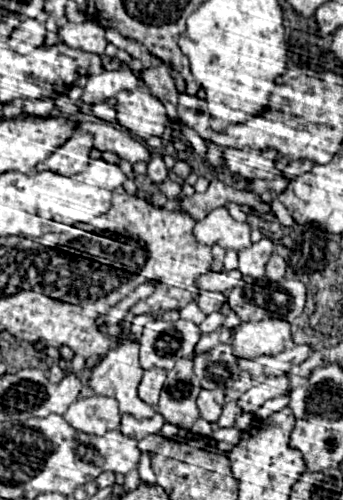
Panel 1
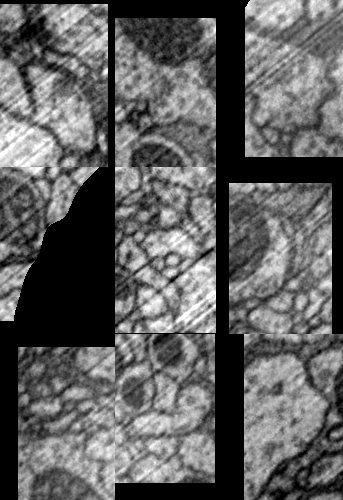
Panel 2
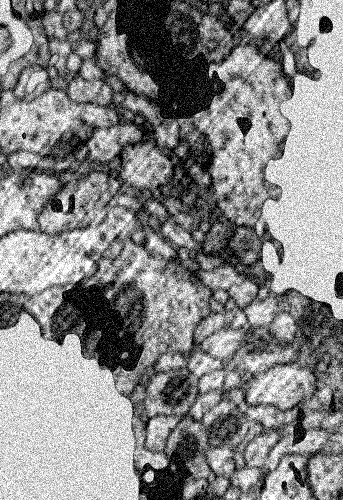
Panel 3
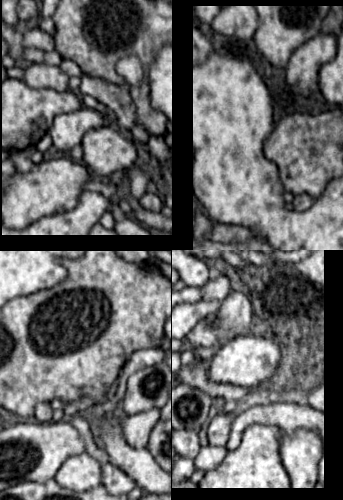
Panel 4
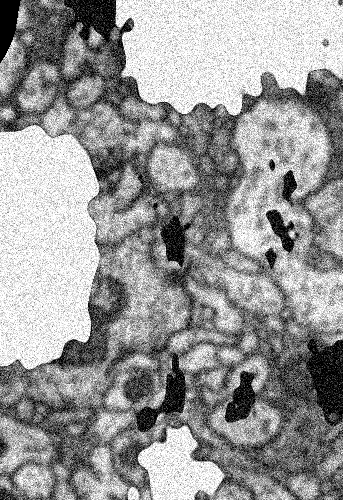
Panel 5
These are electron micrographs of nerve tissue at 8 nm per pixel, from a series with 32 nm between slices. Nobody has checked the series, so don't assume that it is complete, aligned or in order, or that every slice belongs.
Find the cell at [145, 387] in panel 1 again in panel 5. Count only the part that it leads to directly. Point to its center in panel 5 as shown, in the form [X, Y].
[106, 424]

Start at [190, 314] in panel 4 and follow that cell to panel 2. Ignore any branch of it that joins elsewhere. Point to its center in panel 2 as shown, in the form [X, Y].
[150, 303]

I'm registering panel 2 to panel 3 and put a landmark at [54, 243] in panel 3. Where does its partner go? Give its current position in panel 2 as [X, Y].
[9, 127]

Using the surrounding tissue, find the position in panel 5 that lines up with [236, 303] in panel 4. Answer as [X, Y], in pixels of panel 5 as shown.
[257, 362]

